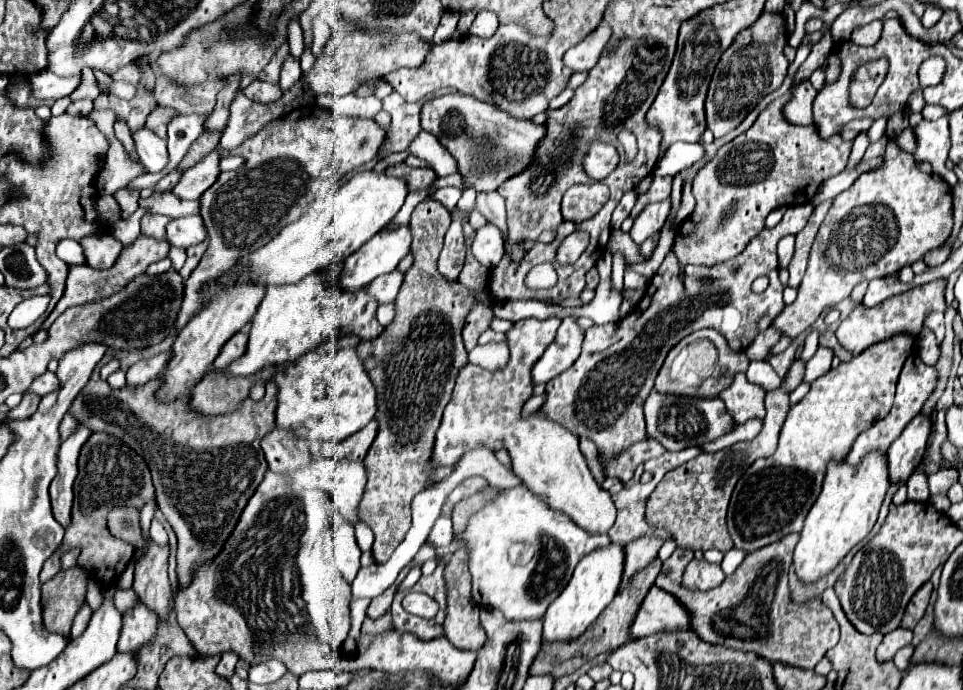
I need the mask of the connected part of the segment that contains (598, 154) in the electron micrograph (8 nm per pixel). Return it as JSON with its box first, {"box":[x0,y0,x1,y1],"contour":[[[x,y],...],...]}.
{"box":[584,142,618,181],"contour":[[[596,142],[592,144],[588,156],[584,158],[584,168],[590,178],[600,181],[608,176],[618,165],[618,152],[612,144]]]}

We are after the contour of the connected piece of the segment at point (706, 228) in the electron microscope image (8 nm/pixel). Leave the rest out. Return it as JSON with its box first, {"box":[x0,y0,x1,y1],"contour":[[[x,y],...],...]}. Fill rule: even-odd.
{"box":[674,92,852,266],"contour":[[[790,92],[774,100],[766,110],[762,110],[762,114],[748,132],[724,144],[718,154],[696,174],[692,182],[696,210],[686,218],[674,238],[674,252],[682,264],[714,266],[718,262],[734,258],[738,252],[744,250],[748,240],[758,234],[760,214],[770,214],[774,206],[786,206],[786,202],[790,204],[790,200],[810,202],[822,180],[836,176],[846,168],[852,142],[844,142],[840,136],[832,136],[832,140],[820,140],[820,134],[814,126],[788,124],[782,116],[782,106],[786,104],[788,96]]]}

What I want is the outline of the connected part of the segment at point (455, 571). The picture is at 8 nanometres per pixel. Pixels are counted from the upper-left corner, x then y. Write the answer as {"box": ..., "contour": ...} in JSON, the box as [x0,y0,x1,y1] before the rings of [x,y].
{"box":[444,546,486,650],"contour":[[[462,546],[452,555],[452,560],[446,562],[446,570],[444,570],[444,578],[448,584],[448,608],[446,608],[446,622],[444,622],[444,632],[446,638],[456,646],[456,648],[464,648],[464,650],[480,650],[486,642],[486,632],[480,624],[480,608],[478,604],[472,600],[471,594],[471,575],[468,570],[468,549]]]}

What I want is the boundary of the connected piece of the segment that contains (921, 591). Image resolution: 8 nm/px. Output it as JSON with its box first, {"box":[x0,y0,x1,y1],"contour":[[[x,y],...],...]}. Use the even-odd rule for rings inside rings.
{"box":[902,582,932,628],"contour":[[[926,582],[926,584],[922,584],[918,588],[918,592],[912,596],[912,600],[906,606],[906,612],[904,612],[904,618],[902,618],[902,626],[904,628],[914,628],[918,624],[918,620],[926,612],[930,594],[932,594],[932,582]]]}

